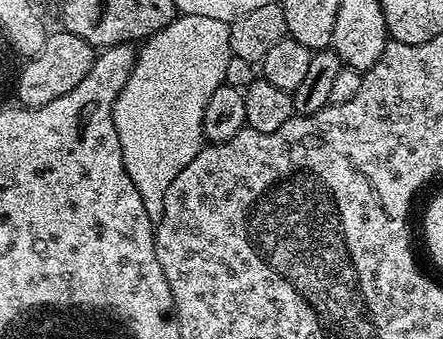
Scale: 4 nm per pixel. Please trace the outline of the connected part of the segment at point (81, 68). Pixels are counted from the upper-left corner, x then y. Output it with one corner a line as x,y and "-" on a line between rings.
61,29
55,30
56,33
47,34
44,49
36,56
27,58
26,63
21,64
20,70
16,75
16,93
18,89
17,102
24,107
39,107
48,105
48,101
56,101
56,97
64,97
64,93
72,93
84,77
92,69
96,58
96,48
76,37
72,33

